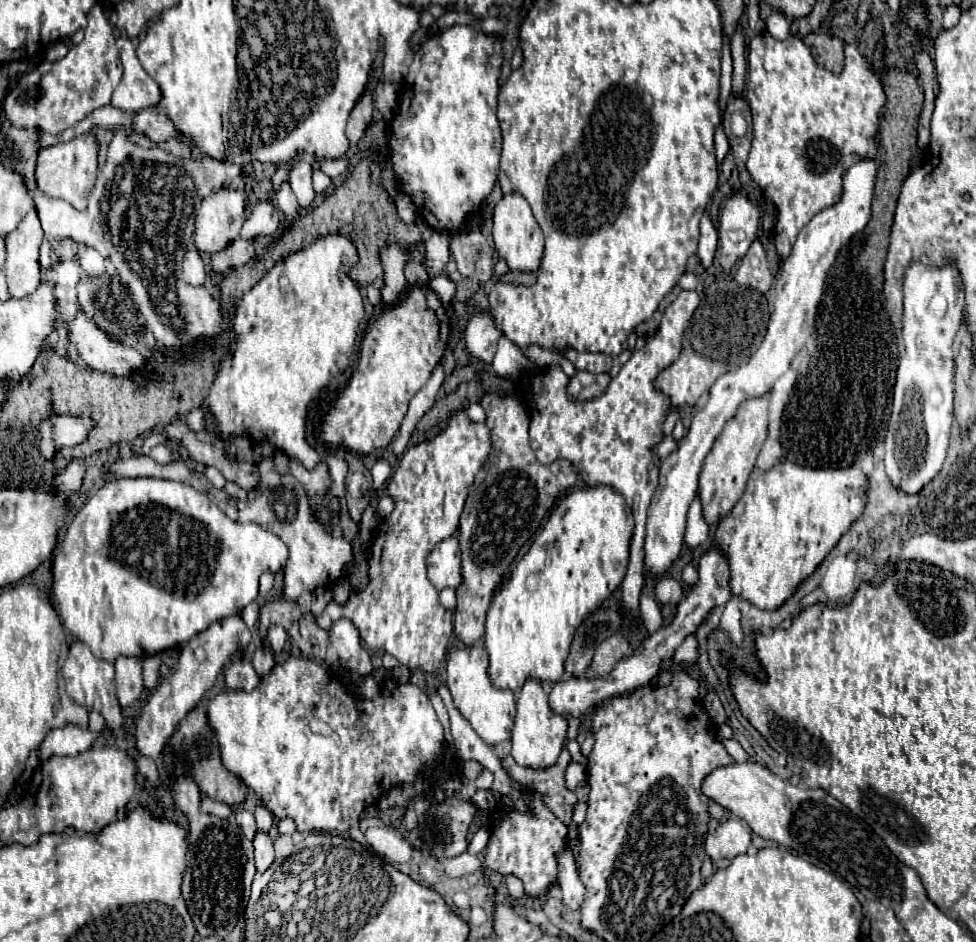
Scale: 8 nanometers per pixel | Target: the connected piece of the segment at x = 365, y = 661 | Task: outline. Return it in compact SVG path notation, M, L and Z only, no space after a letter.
M348 619L336 621L328 635L330 635L330 645L338 651L342 667L348 673L364 677L373 672L372 657L368 655L366 649L362 649L360 631L354 627L352 621Z

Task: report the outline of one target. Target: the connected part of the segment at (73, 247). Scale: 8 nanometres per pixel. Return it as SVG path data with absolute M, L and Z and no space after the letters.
M64 239L61 247L53 250L53 261L72 259L77 253L77 243L71 239Z

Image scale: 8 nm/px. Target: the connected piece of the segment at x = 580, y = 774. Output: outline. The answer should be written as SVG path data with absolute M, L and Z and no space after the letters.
M572 761L572 763L568 765L568 779L566 779L566 787L568 787L568 789L576 789L578 783L582 783L584 779L586 779L586 767L580 765L580 763L576 763L576 761Z

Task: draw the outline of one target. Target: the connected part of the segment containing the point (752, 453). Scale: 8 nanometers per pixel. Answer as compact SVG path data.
M764 395L758 399L744 401L734 419L726 423L712 451L706 455L704 467L700 471L698 499L702 503L704 519L708 525L716 525L718 519L722 519L722 515L728 515L730 507L734 507L734 503L742 497L748 475L756 465L756 457L760 453L766 435L768 435L768 397Z

